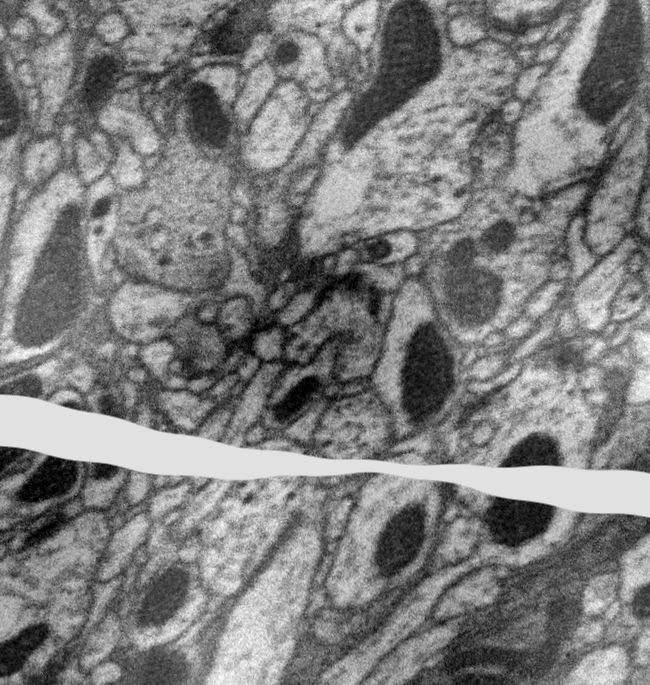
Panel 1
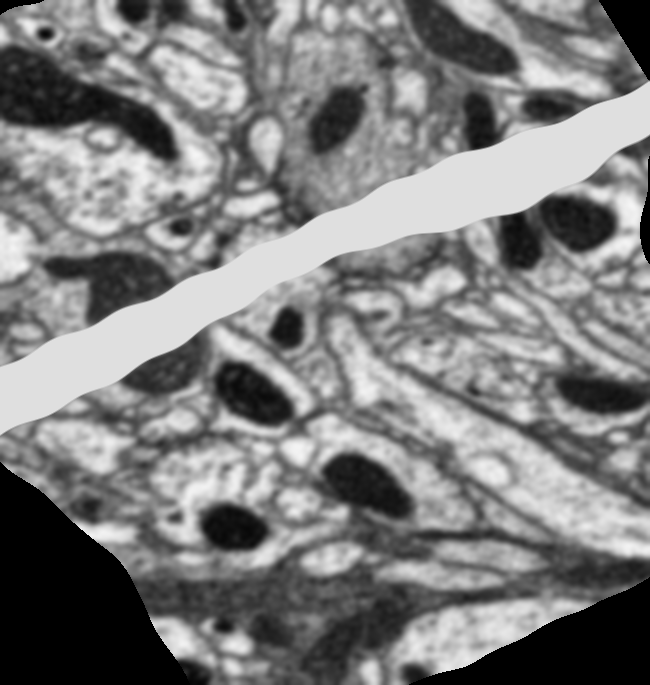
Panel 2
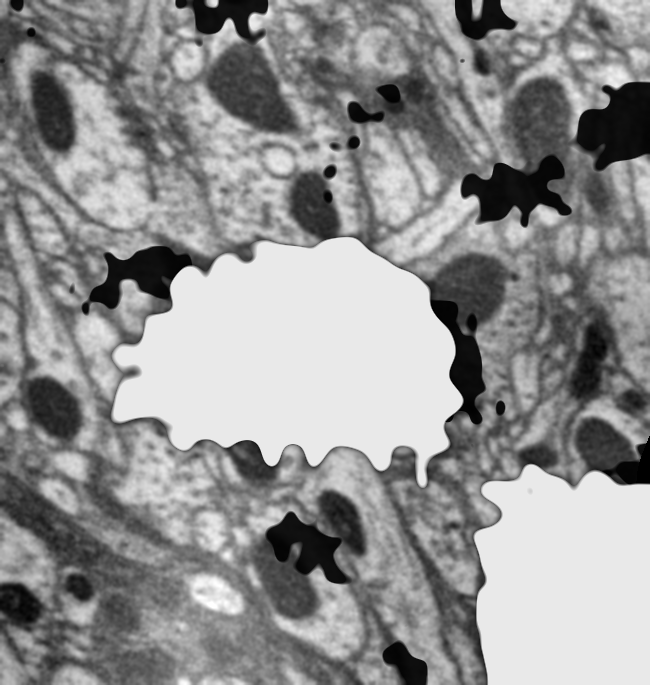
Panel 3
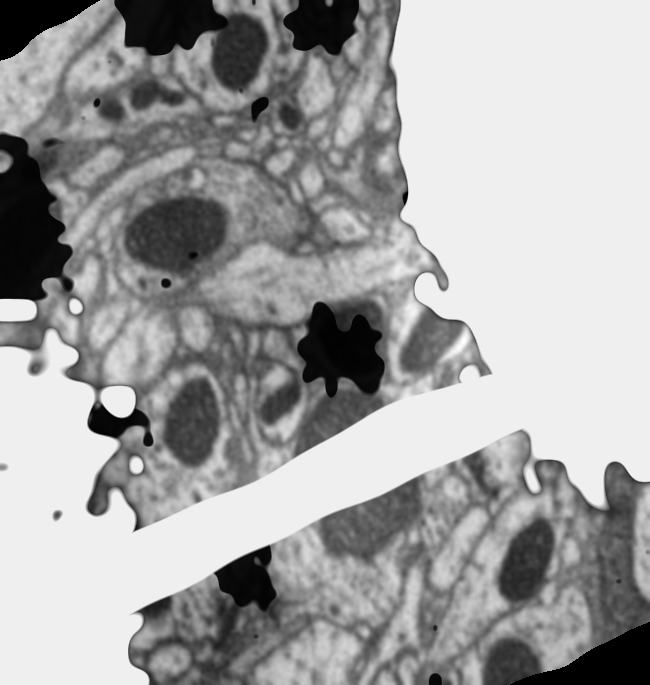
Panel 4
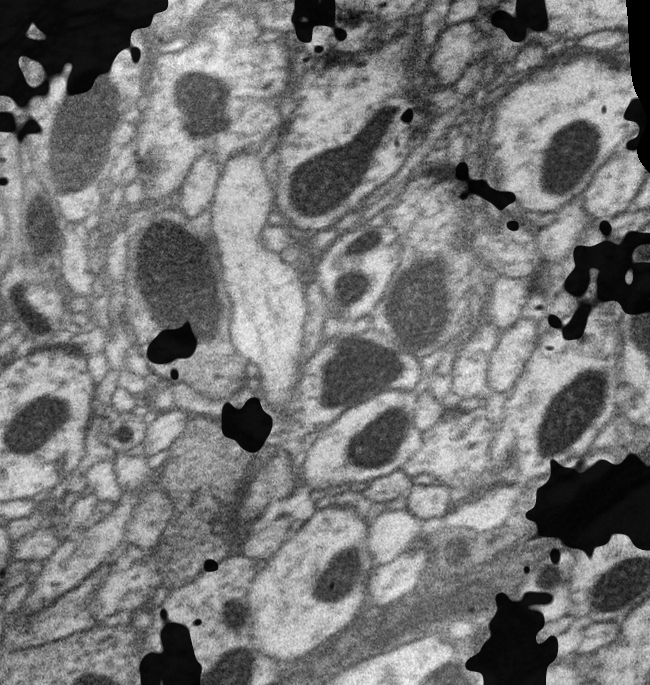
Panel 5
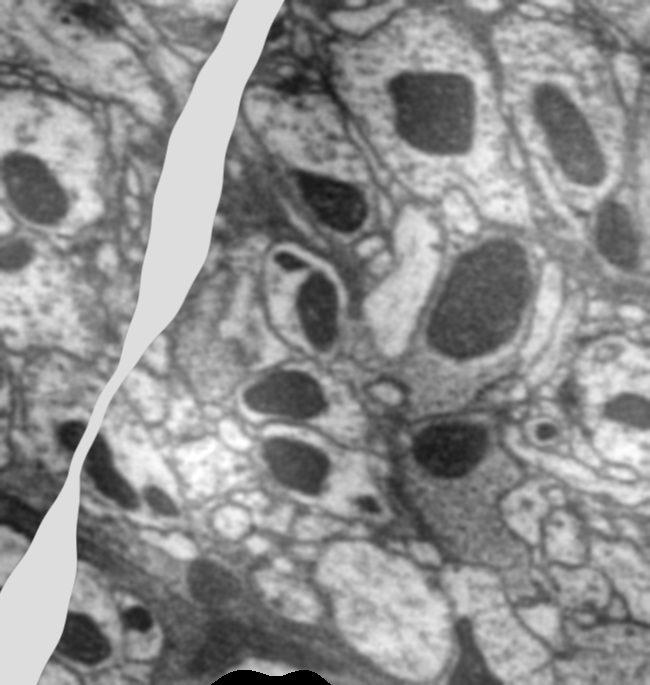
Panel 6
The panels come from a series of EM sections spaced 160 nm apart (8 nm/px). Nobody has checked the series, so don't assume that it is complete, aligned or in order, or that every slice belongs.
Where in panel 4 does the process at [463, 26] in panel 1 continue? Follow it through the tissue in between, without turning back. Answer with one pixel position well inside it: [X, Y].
[169, 661]

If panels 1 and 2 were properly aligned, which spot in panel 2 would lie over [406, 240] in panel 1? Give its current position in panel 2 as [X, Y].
[152, 229]

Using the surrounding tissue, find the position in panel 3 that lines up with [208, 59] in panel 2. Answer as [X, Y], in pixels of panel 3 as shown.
[407, 149]

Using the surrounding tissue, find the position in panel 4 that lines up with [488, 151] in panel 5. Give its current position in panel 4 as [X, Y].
[284, 634]

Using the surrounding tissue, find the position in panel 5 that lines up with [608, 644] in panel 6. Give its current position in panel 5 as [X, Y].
[69, 664]

